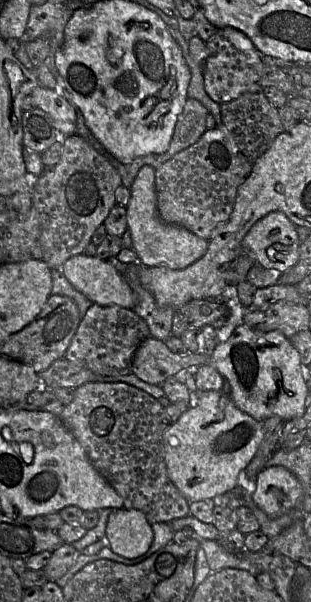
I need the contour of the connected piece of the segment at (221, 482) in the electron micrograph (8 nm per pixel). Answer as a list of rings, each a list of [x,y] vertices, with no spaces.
[[[208,390],[198,392],[197,402],[190,403],[188,410],[174,423],[171,423],[163,436],[164,458],[166,463],[167,474],[173,485],[178,491],[190,502],[196,502],[207,498],[214,498],[224,493],[229,493],[237,485],[238,475],[241,470],[245,469],[257,454],[263,438],[263,421],[257,420],[249,414],[239,409],[233,402],[230,395],[223,390]]]

